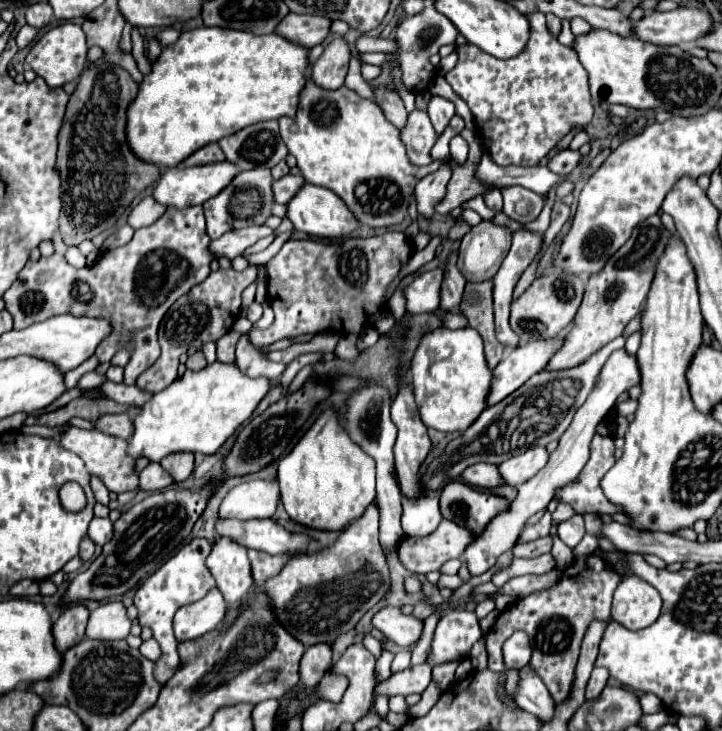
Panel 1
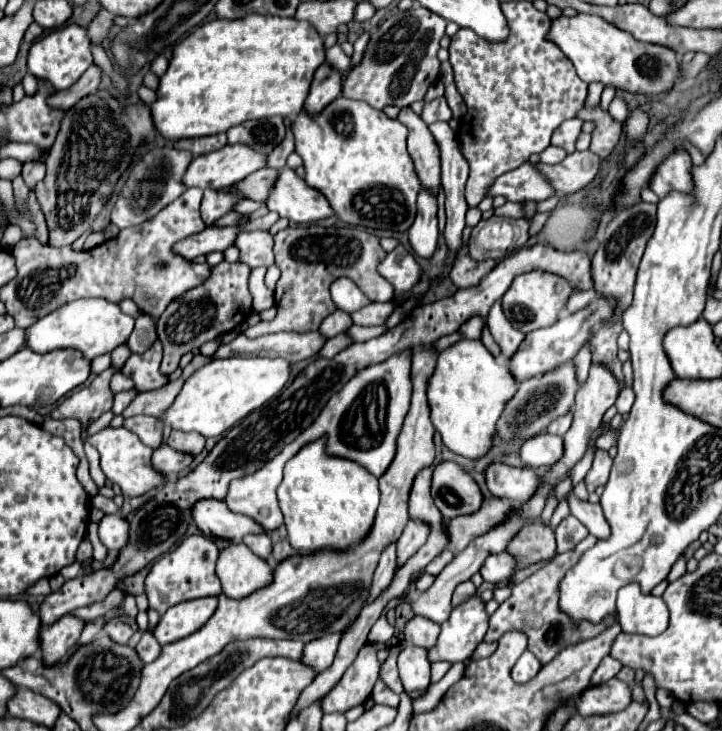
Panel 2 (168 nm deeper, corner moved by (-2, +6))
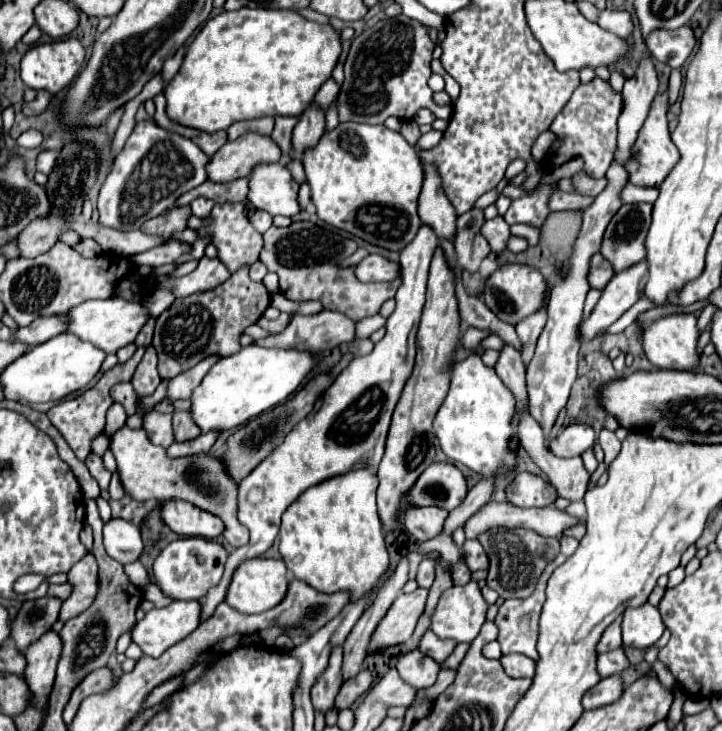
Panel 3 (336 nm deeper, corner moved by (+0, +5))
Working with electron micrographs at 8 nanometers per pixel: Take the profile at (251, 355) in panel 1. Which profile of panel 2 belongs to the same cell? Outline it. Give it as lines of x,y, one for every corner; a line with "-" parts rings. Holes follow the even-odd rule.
285,331
285,333
271,333
257,339
249,339
245,335
235,337
231,343
221,345
215,353
215,357
249,357
249,355
261,355
261,357
285,357
289,363
297,363
303,359
309,359
317,355
327,339
319,331

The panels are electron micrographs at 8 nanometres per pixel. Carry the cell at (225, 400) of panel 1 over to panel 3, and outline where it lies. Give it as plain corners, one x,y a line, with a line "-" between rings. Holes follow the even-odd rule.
257,344
241,348
237,354
221,358
191,394
189,414
201,432
231,430
245,424
249,418
273,408
291,396
315,364
311,352
263,348

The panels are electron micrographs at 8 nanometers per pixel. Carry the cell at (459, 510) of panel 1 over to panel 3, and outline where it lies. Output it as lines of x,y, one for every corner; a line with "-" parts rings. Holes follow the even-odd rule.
447,462
431,464
415,482
403,500
403,508
411,502
415,506
437,506
447,512
455,510
467,496
465,476

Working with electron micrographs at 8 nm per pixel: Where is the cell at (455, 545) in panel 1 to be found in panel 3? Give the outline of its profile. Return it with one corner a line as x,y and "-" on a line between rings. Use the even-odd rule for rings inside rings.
487,502
465,522
465,536
475,540
491,528
529,528
541,536
561,536
561,532
575,524
577,518
569,516
555,506
545,508
519,508
509,502

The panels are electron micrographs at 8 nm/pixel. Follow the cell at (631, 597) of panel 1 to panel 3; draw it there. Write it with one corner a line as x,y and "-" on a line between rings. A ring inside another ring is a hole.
645,602
637,608
627,608
623,612
621,630
625,646
635,646
639,650
645,650
663,636
665,624
659,608

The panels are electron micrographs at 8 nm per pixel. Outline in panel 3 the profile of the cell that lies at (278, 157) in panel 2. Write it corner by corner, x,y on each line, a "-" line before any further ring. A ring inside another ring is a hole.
277,116
275,118
275,130
271,134
273,142
281,148
283,156
289,156
291,150
293,150
293,144
291,144
291,134
293,134
293,128
297,124
299,118
289,118
289,116

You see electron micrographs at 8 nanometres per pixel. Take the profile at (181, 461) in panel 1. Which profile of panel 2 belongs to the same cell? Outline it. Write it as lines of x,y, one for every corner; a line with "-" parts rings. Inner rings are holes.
173,431
169,437
169,445
173,449
179,449
183,453
193,453
199,455
205,447
205,437
201,437
199,433
181,433
181,431

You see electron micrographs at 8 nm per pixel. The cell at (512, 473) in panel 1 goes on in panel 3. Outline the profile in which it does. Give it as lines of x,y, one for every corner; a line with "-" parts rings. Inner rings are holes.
571,424
565,428
563,434
559,434
549,442
549,450
559,458
579,456
593,446
593,440
595,432
589,424

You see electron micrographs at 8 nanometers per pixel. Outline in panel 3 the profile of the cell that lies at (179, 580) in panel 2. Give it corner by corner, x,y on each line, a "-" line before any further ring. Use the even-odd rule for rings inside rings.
179,538
171,542
153,562
153,576
161,592
173,600
199,600
207,590
215,588
223,576
227,552
215,540
205,538

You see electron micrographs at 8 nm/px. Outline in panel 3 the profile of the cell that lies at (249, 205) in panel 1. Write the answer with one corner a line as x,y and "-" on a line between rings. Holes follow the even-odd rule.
197,198
197,200
191,202
191,210
193,210
193,214
199,216
199,218
207,218
207,216
211,214
213,206
215,206
215,202
211,202
211,200
207,200
207,198

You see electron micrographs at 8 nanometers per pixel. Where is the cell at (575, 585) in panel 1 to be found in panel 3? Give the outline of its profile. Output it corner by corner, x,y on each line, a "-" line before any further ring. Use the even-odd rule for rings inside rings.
561,538
561,552
559,556
547,564
547,568
543,570
539,582
537,582
537,588
535,592
529,596
529,598
513,598
513,600
505,600
501,606
499,606
499,614
495,616
495,626
499,628
499,638
497,642
501,644
501,652
503,654
511,654
511,652
521,652
533,660
539,658
537,654
537,638
539,638
539,616
541,616
541,608
543,608
543,602
545,602
545,586
547,586
547,580
549,576
553,574
553,570
557,566
561,566
567,558
571,558
571,554
575,554
579,546
579,540
575,538

